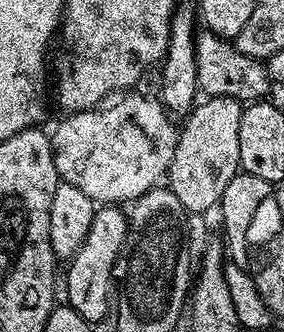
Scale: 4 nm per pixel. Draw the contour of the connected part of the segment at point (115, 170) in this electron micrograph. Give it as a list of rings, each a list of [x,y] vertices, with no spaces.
[[[138,91],[131,92],[129,95],[122,95],[119,101],[111,100],[109,103],[103,104],[101,107],[93,109],[80,109],[77,113],[72,113],[63,116],[62,122],[59,123],[55,129],[52,129],[52,136],[50,139],[50,147],[54,152],[54,163],[59,178],[65,184],[72,187],[78,187],[80,191],[84,191],[84,195],[88,195],[88,199],[92,199],[95,203],[102,207],[110,207],[115,203],[122,203],[118,201],[126,201],[125,203],[133,203],[140,195],[144,195],[149,189],[155,188],[159,184],[158,181],[167,176],[170,172],[170,164],[172,163],[172,155],[176,151],[176,143],[178,142],[178,129],[175,122],[172,120],[170,113],[163,108],[161,100],[150,97],[141,97]]]

